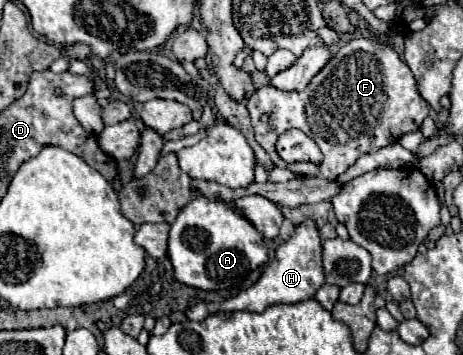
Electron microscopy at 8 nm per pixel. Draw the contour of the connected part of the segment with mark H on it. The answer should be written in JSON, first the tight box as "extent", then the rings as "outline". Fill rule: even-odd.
{"extent":[186,220,324,322],"outline":[[[306,220],[300,226],[296,226],[296,234],[276,250],[274,262],[270,262],[266,266],[266,270],[262,272],[260,280],[254,286],[250,286],[248,290],[244,290],[238,296],[228,298],[224,302],[212,302],[212,304],[200,302],[200,304],[192,306],[186,312],[186,316],[190,320],[200,322],[200,320],[206,320],[208,316],[212,316],[212,312],[238,312],[238,310],[264,312],[264,308],[274,306],[274,304],[296,304],[302,300],[310,300],[322,284],[324,284],[322,244],[320,244],[316,224],[312,220]]]}

